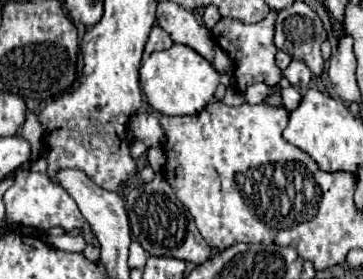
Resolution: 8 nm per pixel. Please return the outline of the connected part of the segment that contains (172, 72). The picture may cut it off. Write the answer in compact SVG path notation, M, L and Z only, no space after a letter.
M173 45L165 51L155 51L141 63L141 87L149 105L161 115L195 115L205 109L213 99L219 83L229 85L231 75L217 73L215 67L205 61L187 45Z

